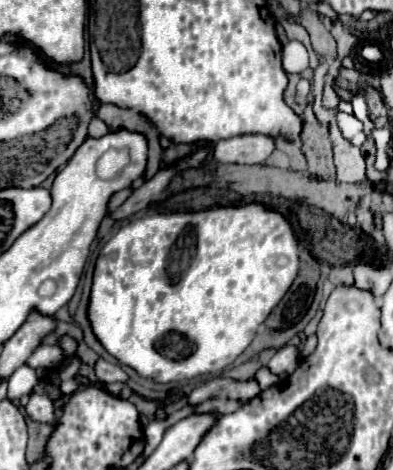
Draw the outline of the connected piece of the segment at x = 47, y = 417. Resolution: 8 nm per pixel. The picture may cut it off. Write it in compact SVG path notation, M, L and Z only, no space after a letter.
M36 392L30 394L30 400L26 404L26 416L32 418L34 422L44 422L50 426L58 424L58 416L56 416L56 408L54 408L52 400L48 396L42 396Z

